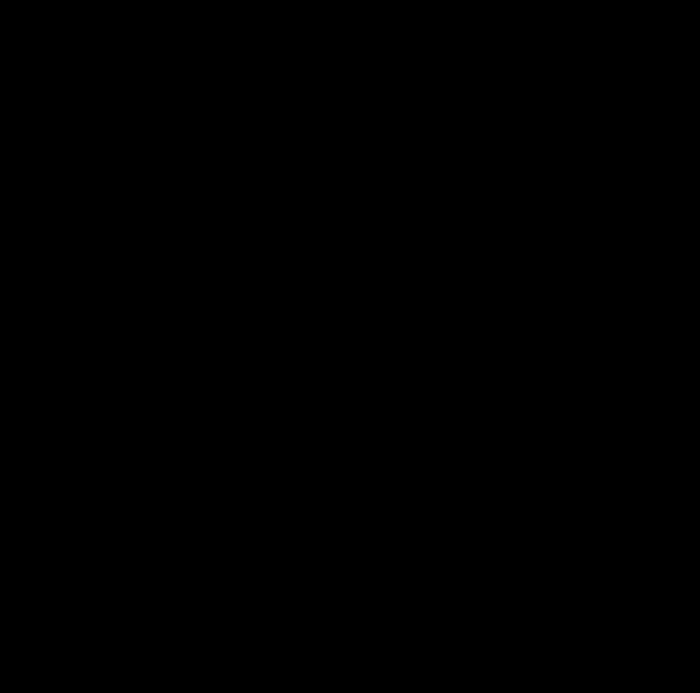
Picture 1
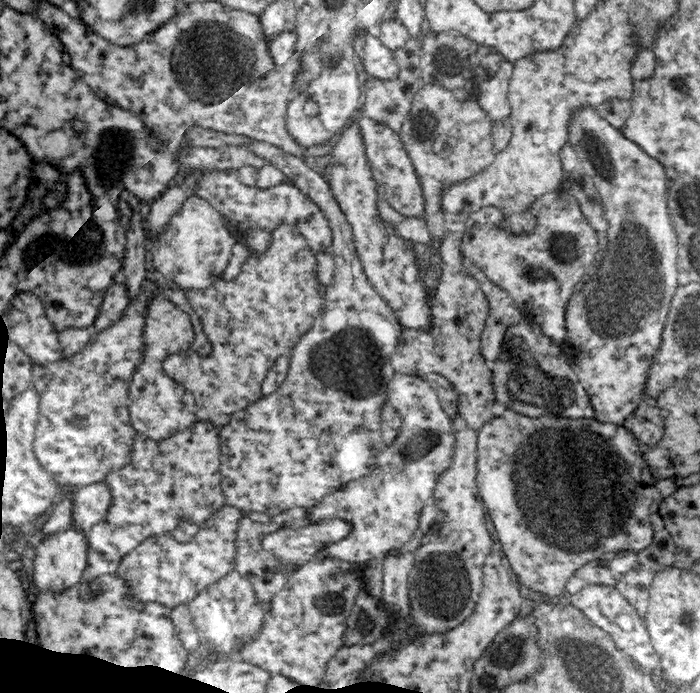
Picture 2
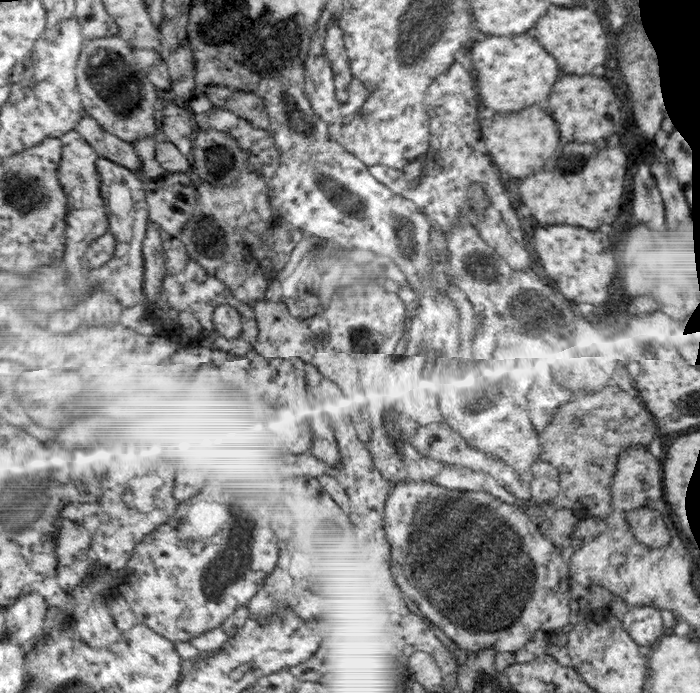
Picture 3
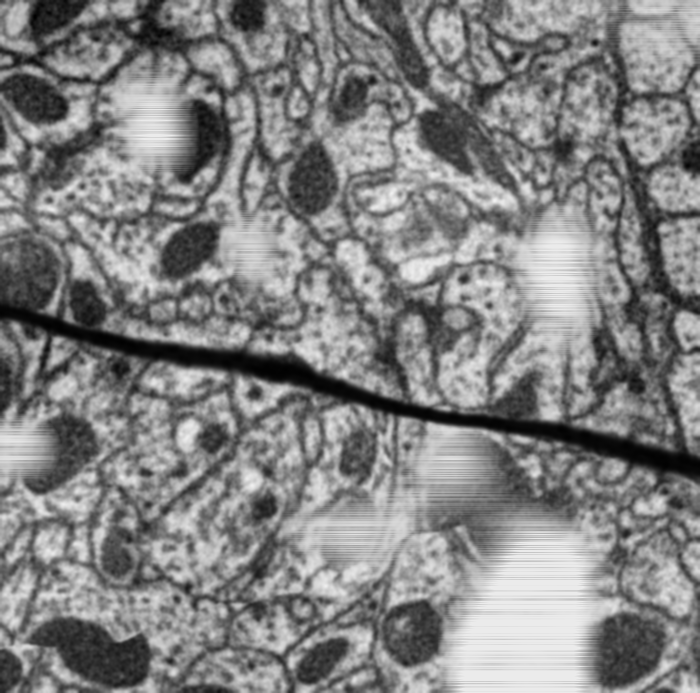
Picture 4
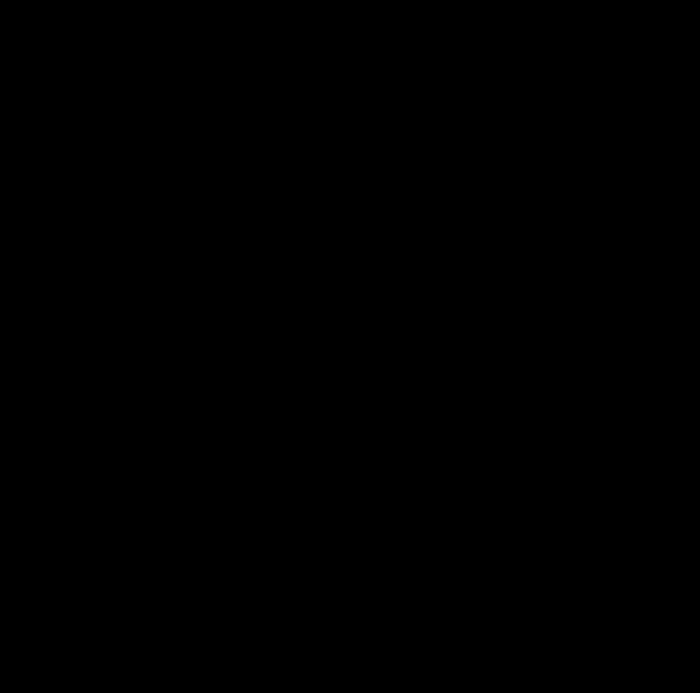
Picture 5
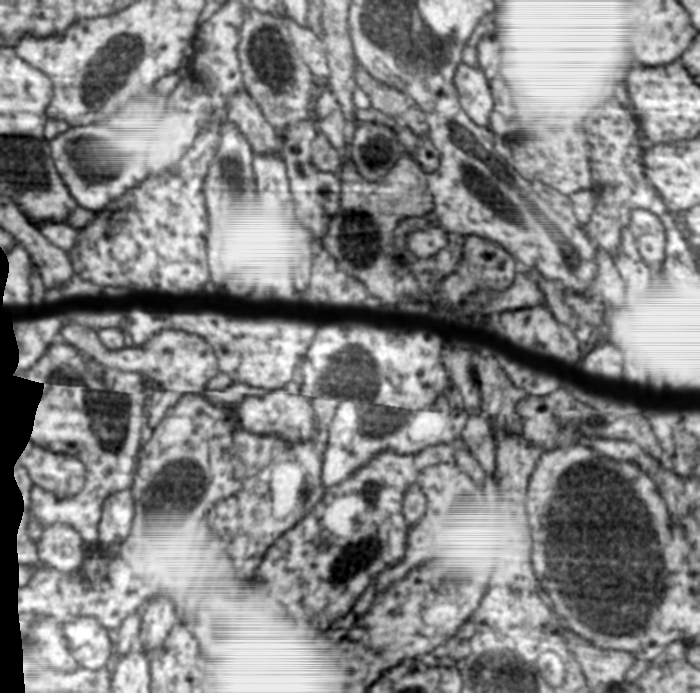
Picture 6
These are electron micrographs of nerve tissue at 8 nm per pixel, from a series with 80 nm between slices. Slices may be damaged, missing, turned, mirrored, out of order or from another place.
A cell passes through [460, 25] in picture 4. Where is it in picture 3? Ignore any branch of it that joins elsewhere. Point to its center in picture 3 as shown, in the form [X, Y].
[319, 78]

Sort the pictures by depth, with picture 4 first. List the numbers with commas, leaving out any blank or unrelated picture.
4, 6, 3, 2

